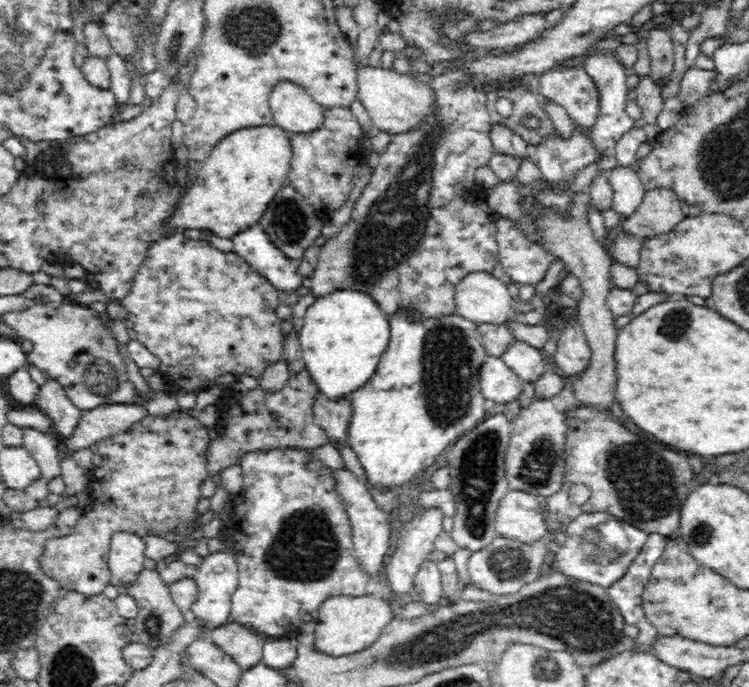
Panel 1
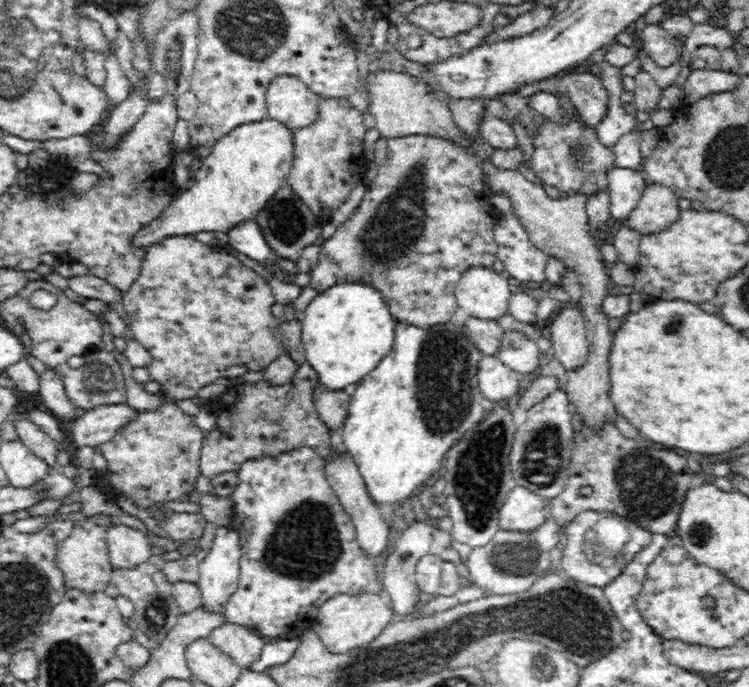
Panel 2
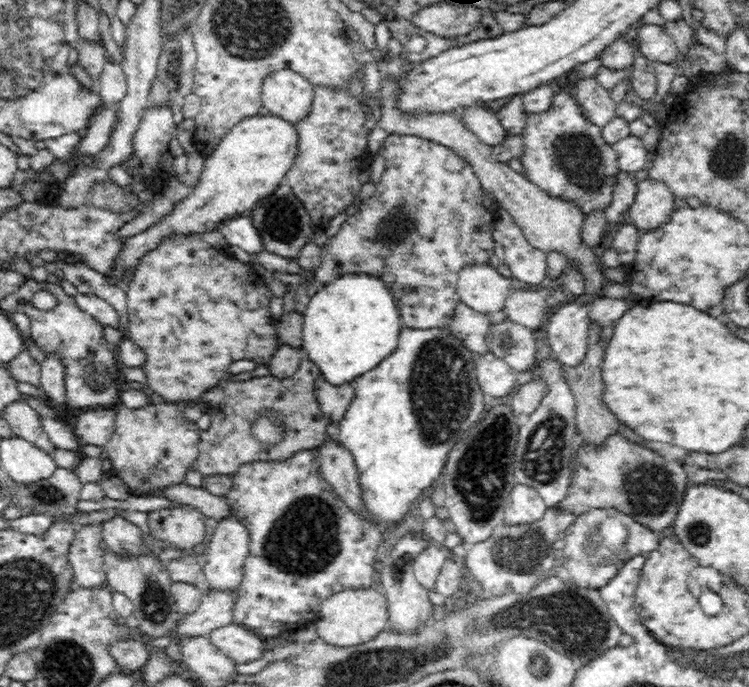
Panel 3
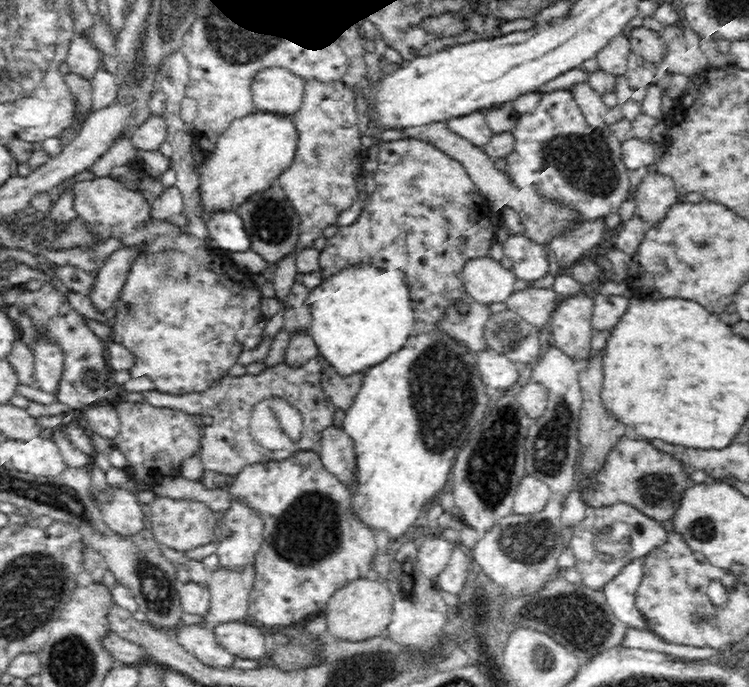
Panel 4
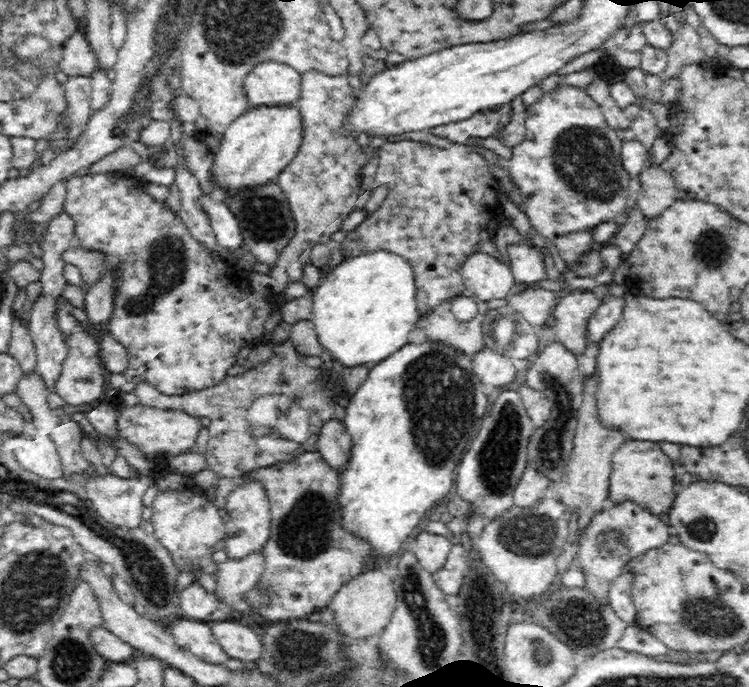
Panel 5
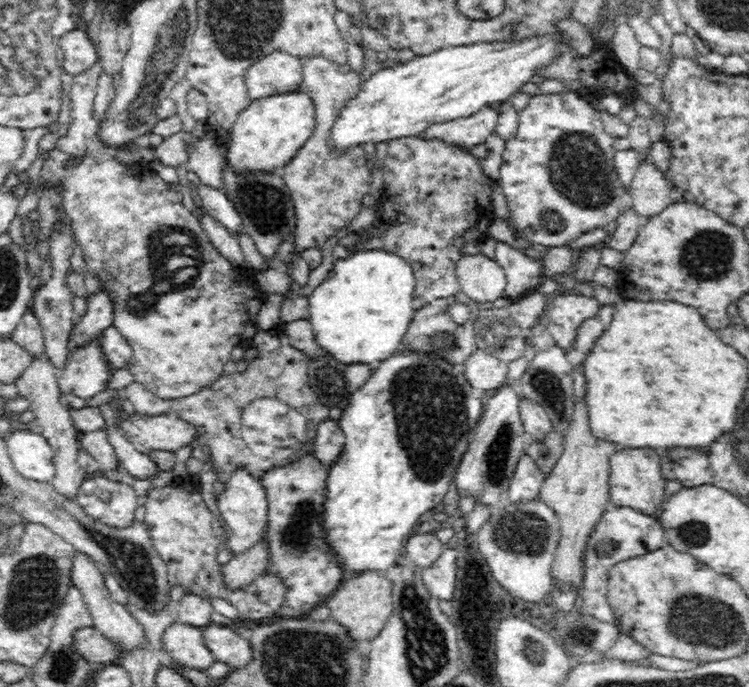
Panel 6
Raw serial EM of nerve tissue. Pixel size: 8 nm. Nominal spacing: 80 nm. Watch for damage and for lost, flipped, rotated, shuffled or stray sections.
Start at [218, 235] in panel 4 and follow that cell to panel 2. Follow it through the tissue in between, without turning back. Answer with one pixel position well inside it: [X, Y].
[245, 236]

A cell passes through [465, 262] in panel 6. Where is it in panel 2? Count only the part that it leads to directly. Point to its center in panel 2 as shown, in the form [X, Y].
[484, 293]

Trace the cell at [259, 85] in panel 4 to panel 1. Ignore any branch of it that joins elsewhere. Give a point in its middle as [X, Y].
[291, 107]

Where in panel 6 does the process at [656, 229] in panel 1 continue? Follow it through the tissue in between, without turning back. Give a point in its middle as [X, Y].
[650, 191]

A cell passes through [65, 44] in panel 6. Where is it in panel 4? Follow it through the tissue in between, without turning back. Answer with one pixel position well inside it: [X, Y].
[82, 58]

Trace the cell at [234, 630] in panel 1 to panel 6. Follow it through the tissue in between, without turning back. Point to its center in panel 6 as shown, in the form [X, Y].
[229, 647]

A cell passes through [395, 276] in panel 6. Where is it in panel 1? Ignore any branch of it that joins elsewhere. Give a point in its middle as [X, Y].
[345, 335]

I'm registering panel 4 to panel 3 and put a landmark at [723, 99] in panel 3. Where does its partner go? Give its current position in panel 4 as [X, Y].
[729, 96]

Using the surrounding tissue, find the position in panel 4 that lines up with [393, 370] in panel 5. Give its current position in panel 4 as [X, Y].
[393, 371]

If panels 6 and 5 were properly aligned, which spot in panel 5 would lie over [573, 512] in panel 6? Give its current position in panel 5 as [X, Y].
[579, 508]

